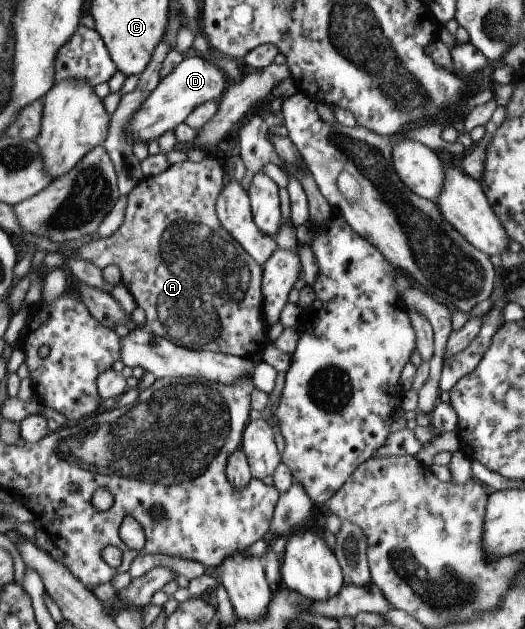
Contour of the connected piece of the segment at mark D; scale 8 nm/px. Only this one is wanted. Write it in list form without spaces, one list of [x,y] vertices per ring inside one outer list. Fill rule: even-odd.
[[[187,57],[173,69],[165,72],[155,89],[143,100],[140,108],[129,118],[130,137],[137,142],[147,144],[161,137],[167,131],[173,131],[187,117],[187,114],[200,103],[217,101],[229,80],[222,70],[210,64],[207,58]]]

